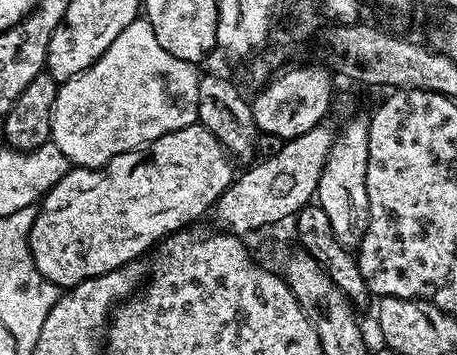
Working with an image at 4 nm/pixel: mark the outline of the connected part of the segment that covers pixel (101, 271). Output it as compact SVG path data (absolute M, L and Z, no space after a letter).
M199 125L178 129L174 133L166 133L148 144L148 146L141 147L139 151L127 151L118 157L114 157L105 167L73 166L64 174L62 181L58 181L58 185L54 185L48 190L48 194L44 196L39 204L36 220L28 238L28 244L32 247L32 256L34 257L34 263L38 265L38 271L42 273L42 277L49 279L55 287L67 289L69 287L77 287L82 281L105 275L114 269L125 267L127 263L139 260L141 258L139 255L146 254L148 250L149 254L161 239L168 235L173 235L175 231L182 231L193 226L197 221L200 221L200 218L207 211L209 214L222 197L224 190L232 184L234 178L232 167L234 168L234 163L228 154L228 150L216 140L214 133L210 133L205 127Z

